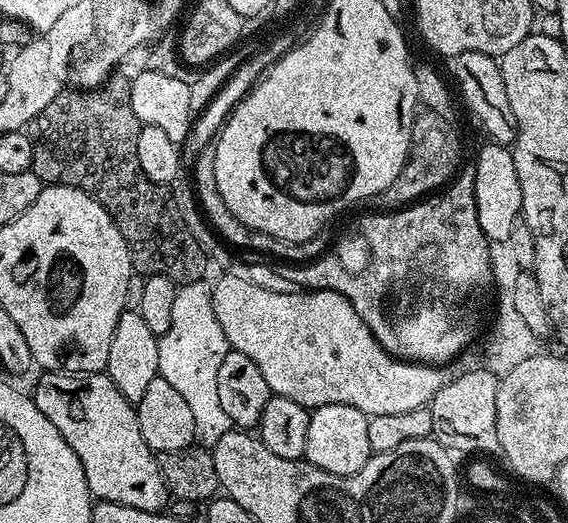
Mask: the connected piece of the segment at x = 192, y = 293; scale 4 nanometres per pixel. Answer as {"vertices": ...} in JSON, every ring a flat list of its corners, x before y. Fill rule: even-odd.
{"vertices":[[194,280,189,284,180,285,175,292,172,309,172,325,159,337,158,344,158,368,161,375,188,403,194,420,195,444,208,450,221,440,222,435,232,431,234,424,229,414,222,409,218,401,217,393,217,369,225,354,231,350,225,332,221,330,221,324,217,322,217,316,213,313,212,300,210,298,210,285,202,280]]}

